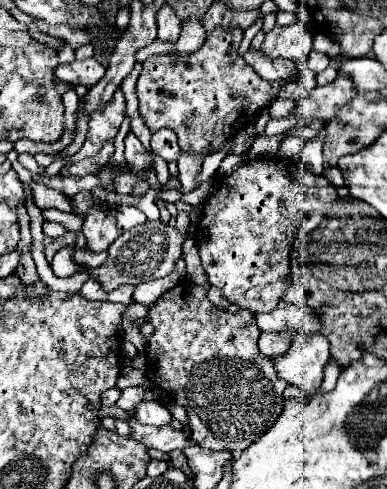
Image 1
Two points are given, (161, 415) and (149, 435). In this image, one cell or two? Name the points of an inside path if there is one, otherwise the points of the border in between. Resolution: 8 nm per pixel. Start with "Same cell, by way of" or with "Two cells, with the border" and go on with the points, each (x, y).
Two cells, with the border (134, 415), (134, 417), (141, 424), (153, 425), (156, 427), (169, 425)

